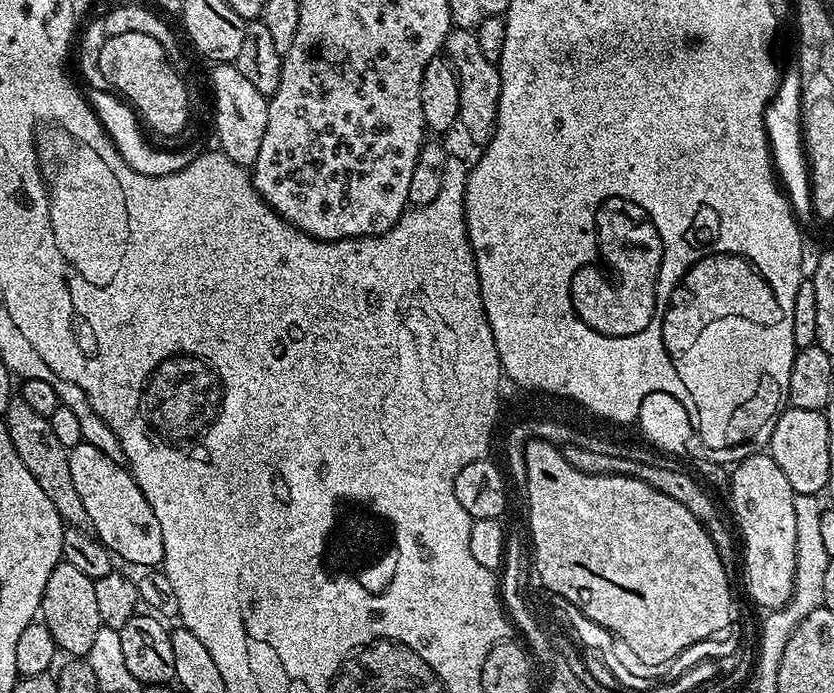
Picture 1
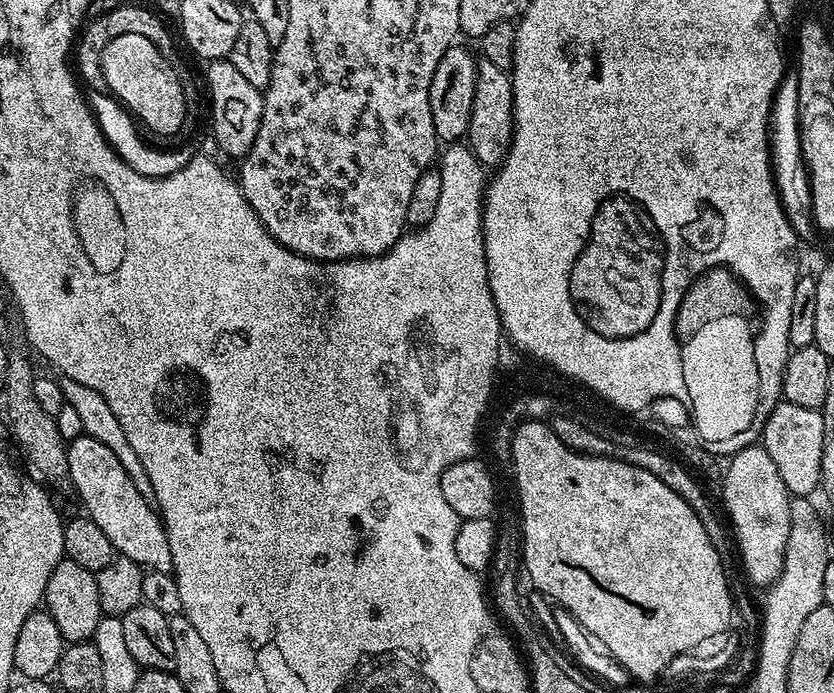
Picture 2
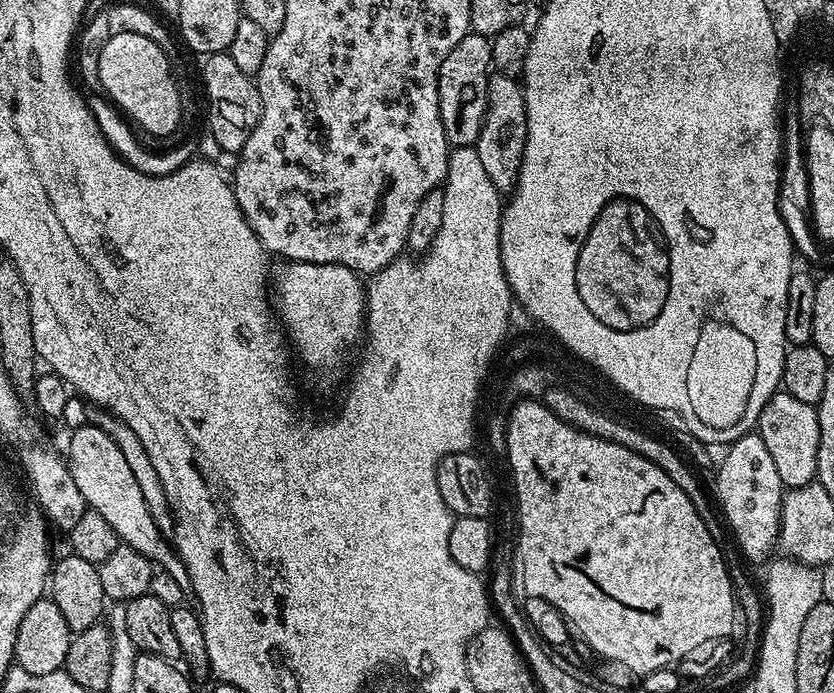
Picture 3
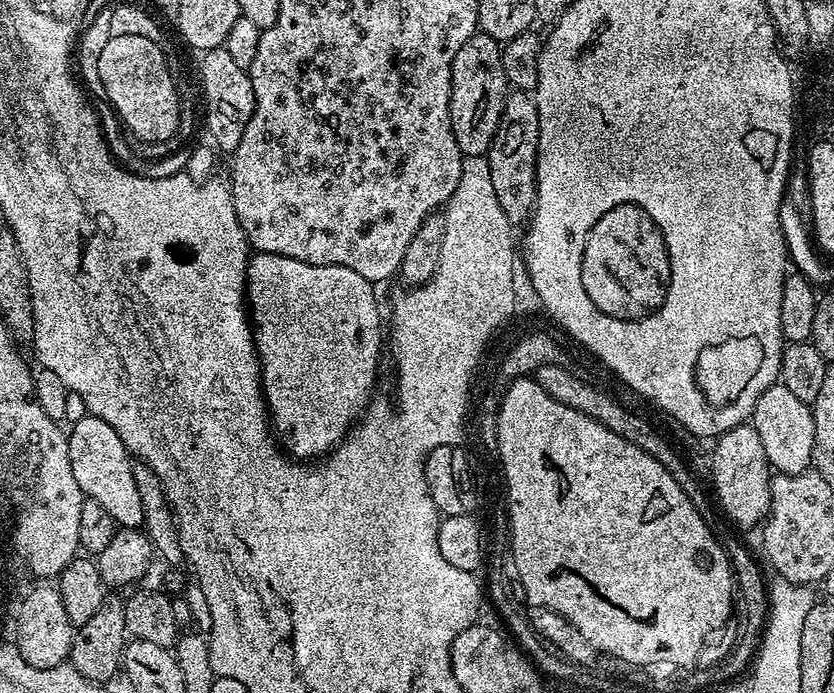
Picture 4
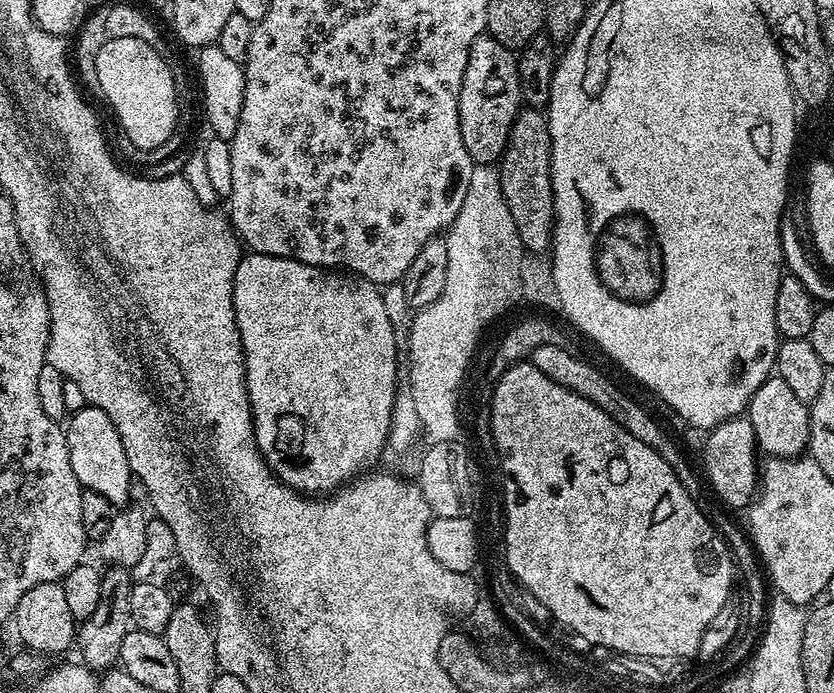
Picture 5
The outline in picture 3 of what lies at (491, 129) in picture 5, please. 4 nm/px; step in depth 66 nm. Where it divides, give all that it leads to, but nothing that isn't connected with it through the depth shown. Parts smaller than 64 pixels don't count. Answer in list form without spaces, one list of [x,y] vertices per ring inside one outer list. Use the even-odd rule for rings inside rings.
[[[474,31],[446,54],[438,74],[438,114],[442,118],[442,130],[446,130],[446,138],[452,148],[471,148],[475,145],[478,134],[482,130],[484,115],[488,112],[488,82],[493,75],[492,41],[487,36],[480,36]]]

